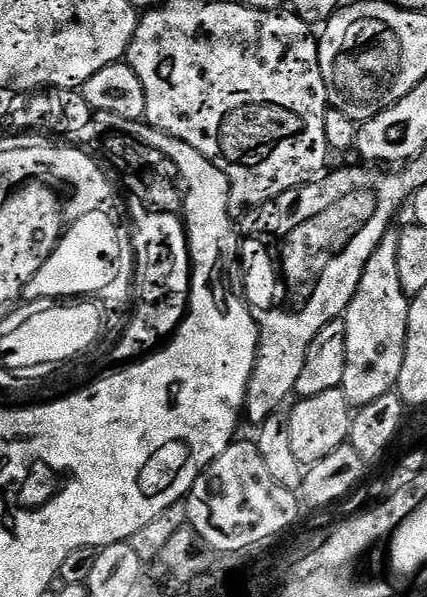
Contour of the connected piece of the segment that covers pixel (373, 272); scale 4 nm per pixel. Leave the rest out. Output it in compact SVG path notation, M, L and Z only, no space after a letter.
M392 228L377 244L361 284L347 305L343 318L345 324L345 376L342 390L345 400L352 408L368 406L373 400L392 393L398 387L401 364L405 360L407 343L407 317L409 316L409 296L401 288L401 272L397 268L400 231Z

